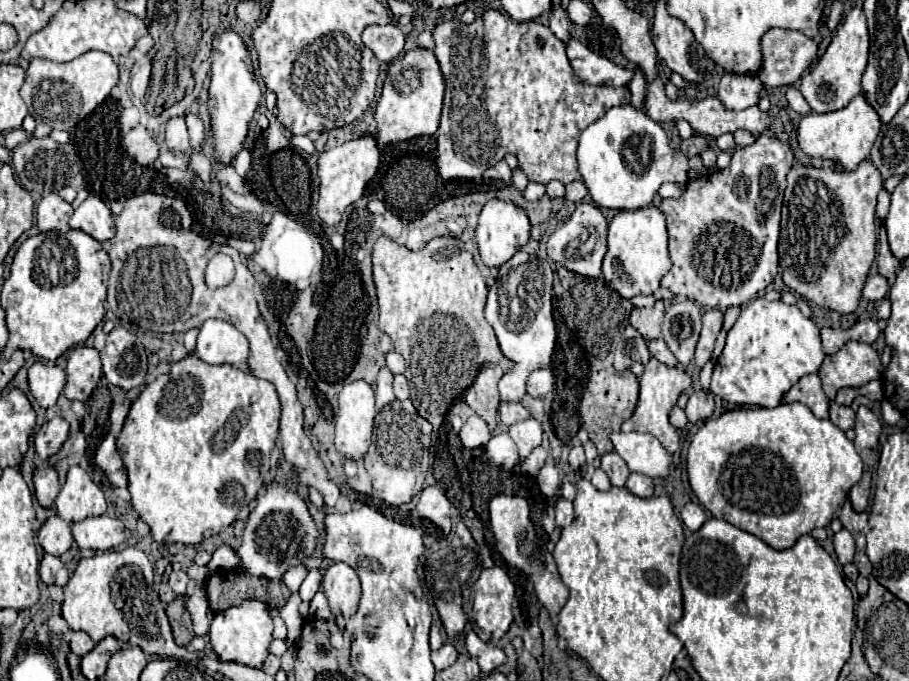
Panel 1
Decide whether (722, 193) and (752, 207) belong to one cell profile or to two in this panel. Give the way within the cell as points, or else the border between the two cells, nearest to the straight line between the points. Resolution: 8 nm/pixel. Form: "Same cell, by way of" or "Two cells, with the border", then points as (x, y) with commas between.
Same cell, by way of (745, 208)

